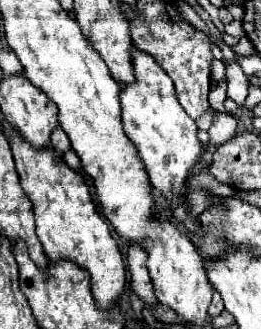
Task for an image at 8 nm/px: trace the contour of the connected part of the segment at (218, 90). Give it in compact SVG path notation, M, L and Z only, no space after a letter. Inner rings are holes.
M224 80L224 82L217 84L210 90L208 100L213 110L228 114L227 110L224 107L224 101L227 97L226 90L227 81Z

